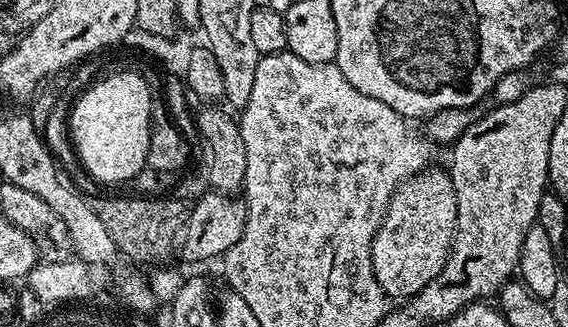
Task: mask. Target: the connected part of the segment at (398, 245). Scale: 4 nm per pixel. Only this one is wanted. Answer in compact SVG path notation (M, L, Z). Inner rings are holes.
M436 166L430 167L424 172L418 172L416 176L412 176L405 183L397 187L397 193L391 198L391 202L385 211L383 222L379 226L377 233L373 235L373 245L371 246L371 258L373 259L373 269L375 270L375 278L379 282L379 286L385 291L386 297L401 296L397 298L408 298L419 294L419 290L423 290L423 286L427 286L427 282L431 282L443 270L443 266L449 257L449 249L453 246L453 232L457 229L457 207L455 206L455 186L448 171L441 172Z

